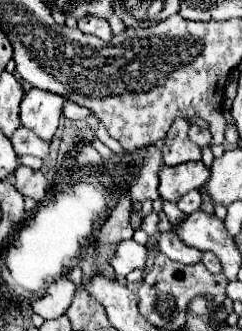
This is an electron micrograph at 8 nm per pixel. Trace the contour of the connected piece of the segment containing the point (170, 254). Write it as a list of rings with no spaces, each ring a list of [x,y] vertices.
[[[164,231],[164,233],[160,233],[160,237],[158,237],[158,247],[160,247],[160,251],[162,251],[168,259],[178,261],[178,263],[184,263],[184,265],[194,265],[194,263],[198,263],[200,257],[202,257],[202,253],[200,253],[198,249],[186,247],[186,245],[178,239],[178,235],[176,235],[174,231]]]

